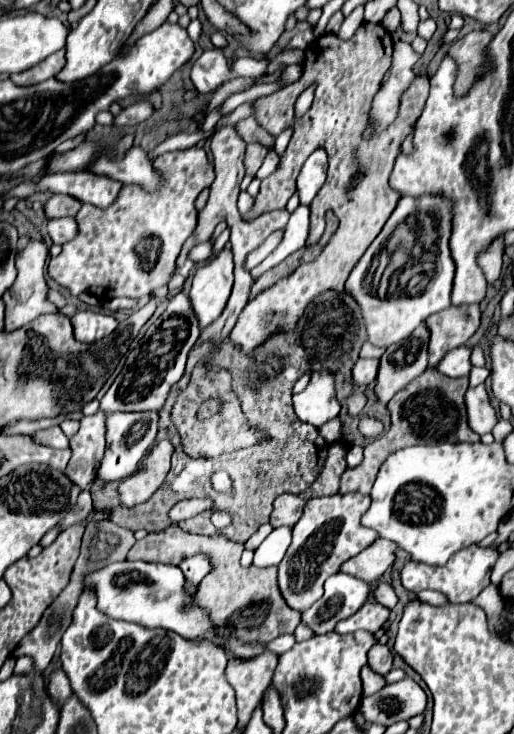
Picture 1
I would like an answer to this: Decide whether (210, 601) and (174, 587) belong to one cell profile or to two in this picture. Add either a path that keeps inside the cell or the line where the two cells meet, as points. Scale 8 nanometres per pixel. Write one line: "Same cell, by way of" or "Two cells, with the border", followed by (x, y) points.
Two cells, with the border (191, 596), (191, 604)

